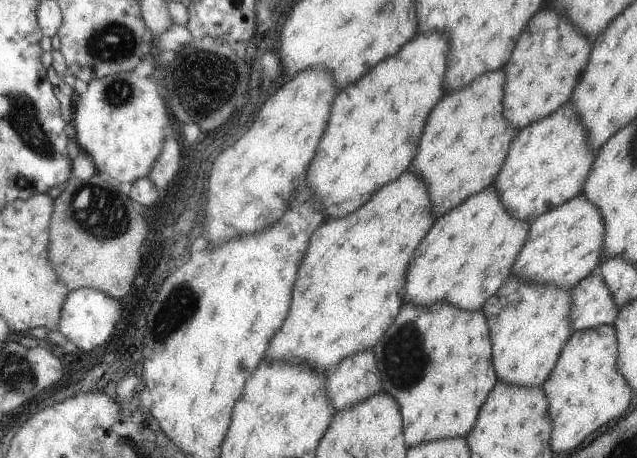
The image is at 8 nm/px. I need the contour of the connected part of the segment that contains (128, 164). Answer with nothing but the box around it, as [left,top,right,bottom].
[73,71,169,183]

